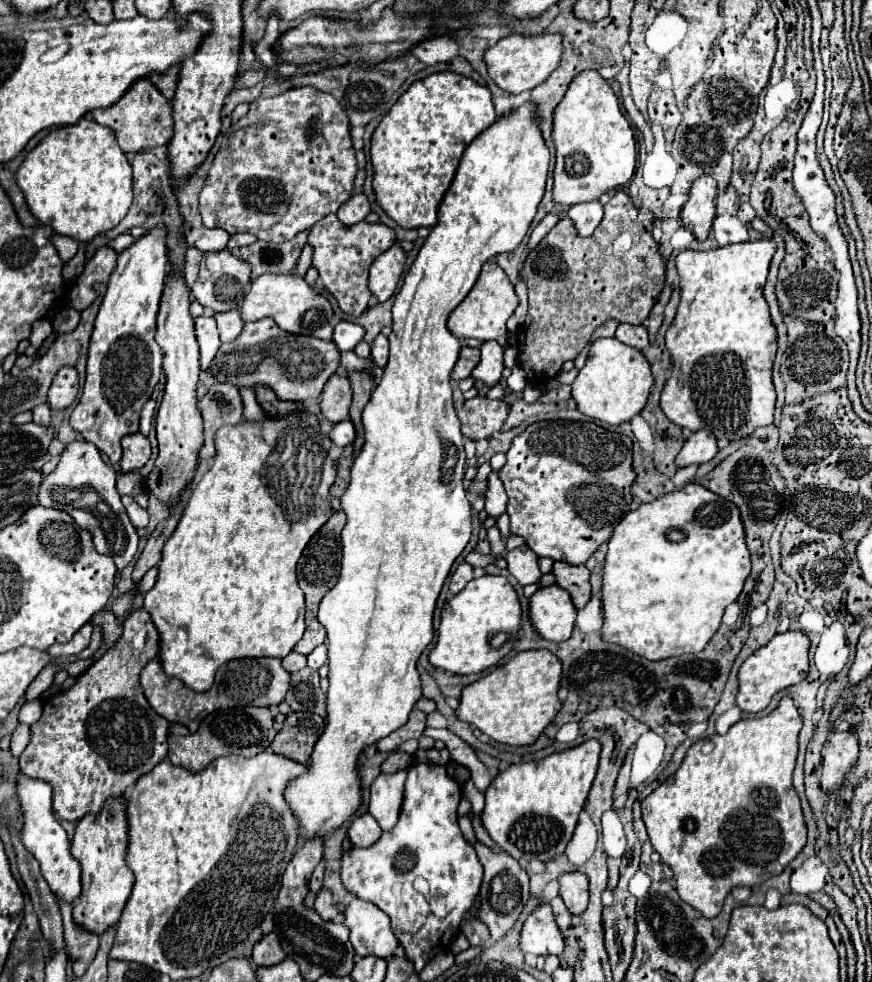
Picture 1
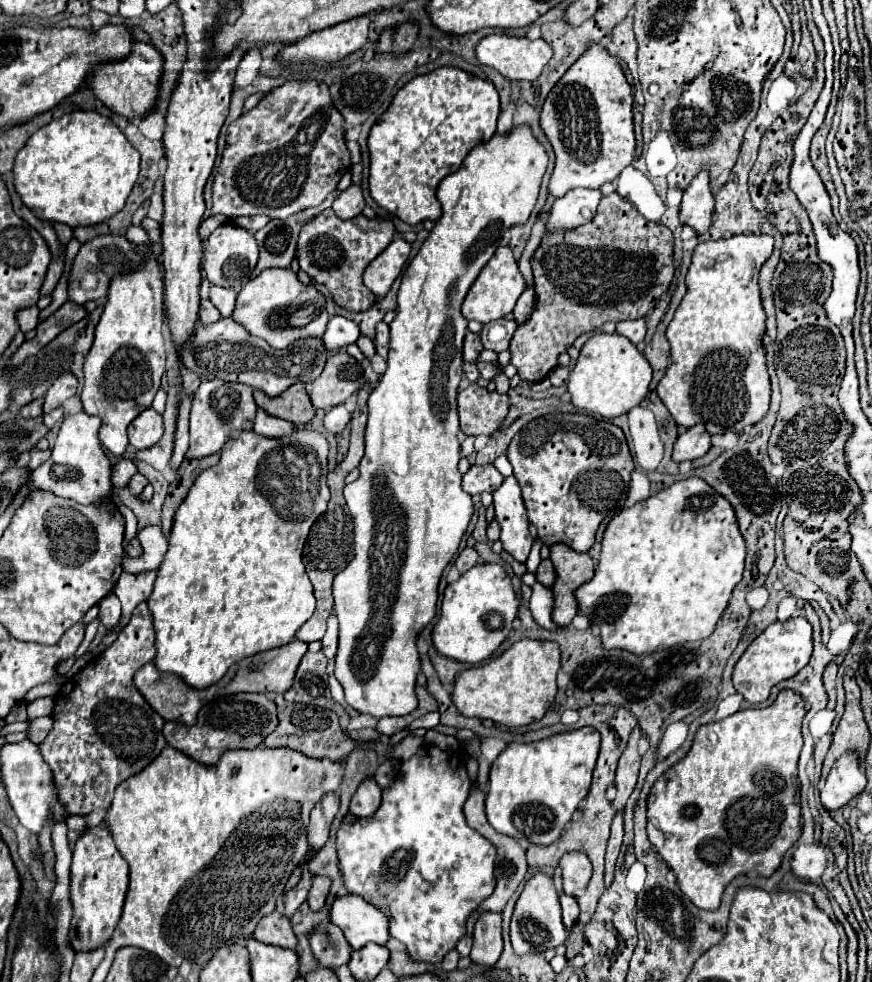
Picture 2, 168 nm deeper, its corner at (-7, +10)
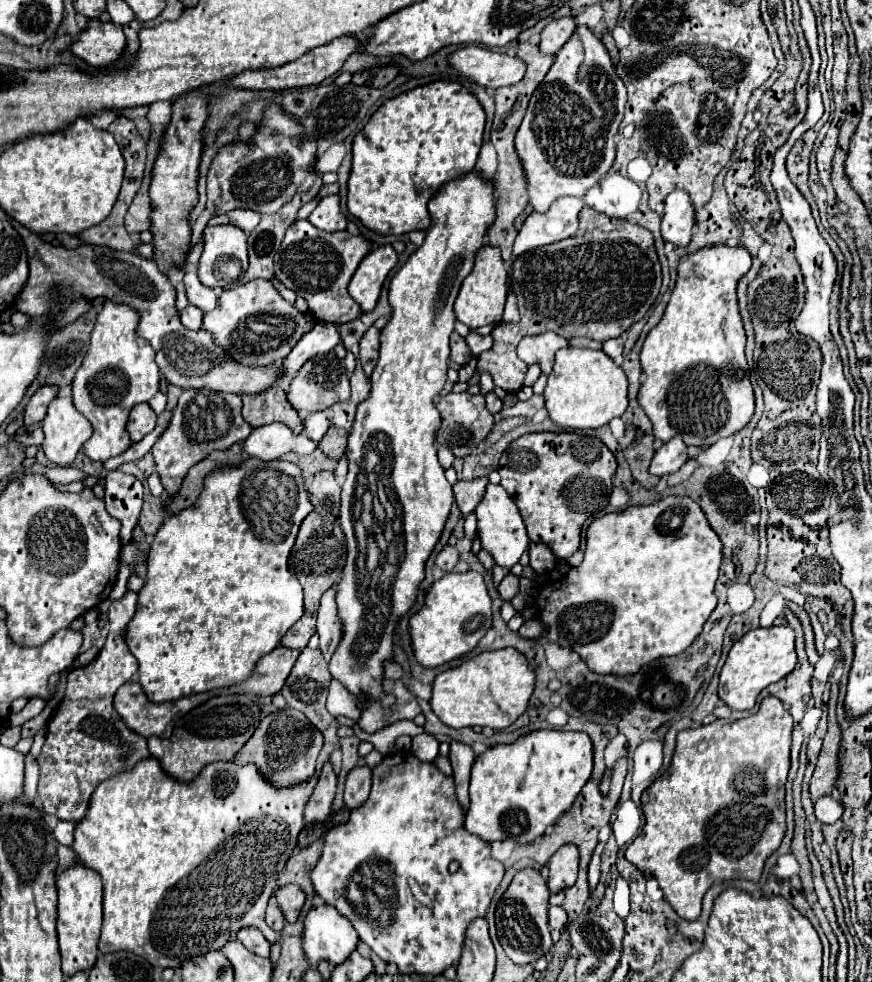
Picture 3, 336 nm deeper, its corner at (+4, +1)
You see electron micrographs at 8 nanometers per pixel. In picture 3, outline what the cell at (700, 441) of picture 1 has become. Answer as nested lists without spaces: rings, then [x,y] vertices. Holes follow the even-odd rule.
[[[672,438],[668,440],[660,450],[656,450],[652,462],[650,462],[650,474],[654,476],[666,476],[676,472],[678,468],[682,468],[682,464],[688,460],[688,452],[686,452],[686,444],[682,442],[682,438]]]

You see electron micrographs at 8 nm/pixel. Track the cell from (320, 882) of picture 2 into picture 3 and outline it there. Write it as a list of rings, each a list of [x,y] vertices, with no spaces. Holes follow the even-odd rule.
[[[292,884],[278,888],[278,892],[274,892],[274,894],[276,894],[276,900],[278,900],[278,906],[282,908],[286,922],[296,922],[300,910],[304,906],[306,894],[298,886],[292,886]]]

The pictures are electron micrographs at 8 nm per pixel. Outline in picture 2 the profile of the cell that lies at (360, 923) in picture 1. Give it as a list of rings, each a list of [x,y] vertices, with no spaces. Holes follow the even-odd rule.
[[[359,895],[337,897],[333,901],[331,921],[343,929],[353,949],[361,949],[367,943],[385,945],[391,937],[387,933],[387,915]]]

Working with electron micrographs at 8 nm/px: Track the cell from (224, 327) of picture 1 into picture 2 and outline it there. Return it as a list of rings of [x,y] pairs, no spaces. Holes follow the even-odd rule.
[[[211,285],[211,295],[209,295],[209,299],[211,299],[213,305],[221,311],[221,317],[231,317],[231,313],[235,311],[237,293],[235,293],[233,289],[223,289],[223,287]]]

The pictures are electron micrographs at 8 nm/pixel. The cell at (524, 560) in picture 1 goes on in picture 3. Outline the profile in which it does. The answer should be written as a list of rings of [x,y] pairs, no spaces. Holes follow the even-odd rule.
[[[488,484],[484,498],[478,502],[474,514],[478,518],[478,538],[482,542],[482,548],[492,554],[492,558],[496,560],[498,566],[510,570],[520,560],[520,556],[526,552],[526,548],[530,544],[526,526],[522,522],[522,516],[518,512],[516,504],[512,502],[512,498],[506,494],[506,490],[500,484]]]

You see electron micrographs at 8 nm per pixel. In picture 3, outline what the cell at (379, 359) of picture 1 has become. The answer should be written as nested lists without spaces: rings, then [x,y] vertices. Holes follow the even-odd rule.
[[[372,326],[370,330],[366,330],[366,334],[360,340],[360,364],[368,376],[372,374],[372,370],[376,366],[378,348],[380,348],[380,330],[376,326]]]

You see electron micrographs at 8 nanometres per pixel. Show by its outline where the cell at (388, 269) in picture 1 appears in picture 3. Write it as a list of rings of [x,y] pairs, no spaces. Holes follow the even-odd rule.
[[[390,244],[374,248],[360,262],[358,270],[354,272],[348,284],[348,294],[360,304],[364,312],[372,312],[372,308],[376,306],[384,280],[390,274],[390,270],[396,266],[396,262],[398,254]]]

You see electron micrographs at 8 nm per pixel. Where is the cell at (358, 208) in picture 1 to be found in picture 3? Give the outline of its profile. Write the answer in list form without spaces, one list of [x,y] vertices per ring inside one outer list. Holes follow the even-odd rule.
[[[332,194],[318,202],[318,206],[310,212],[308,222],[312,222],[316,228],[324,232],[338,232],[346,230],[346,218],[340,212],[340,196]]]

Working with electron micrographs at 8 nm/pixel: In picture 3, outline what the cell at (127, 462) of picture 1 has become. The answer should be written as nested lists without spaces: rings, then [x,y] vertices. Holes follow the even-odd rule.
[[[142,402],[142,404],[136,404],[130,412],[130,420],[128,420],[128,432],[130,432],[130,438],[132,442],[138,442],[142,440],[148,432],[152,432],[156,426],[156,414],[154,410],[150,408],[148,402]]]

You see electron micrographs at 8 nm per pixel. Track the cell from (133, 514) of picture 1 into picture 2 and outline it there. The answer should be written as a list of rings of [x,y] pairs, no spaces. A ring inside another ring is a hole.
[[[141,473],[133,475],[133,479],[129,481],[129,491],[131,491],[131,495],[133,495],[133,497],[139,497],[141,491],[145,489],[145,485],[147,485],[147,479],[145,479]]]

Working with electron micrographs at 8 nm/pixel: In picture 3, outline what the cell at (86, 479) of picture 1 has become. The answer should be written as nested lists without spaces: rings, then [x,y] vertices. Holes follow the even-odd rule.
[[[56,396],[50,402],[42,430],[44,454],[62,466],[68,466],[80,452],[82,444],[92,436],[92,426],[88,418],[76,410],[72,396]]]

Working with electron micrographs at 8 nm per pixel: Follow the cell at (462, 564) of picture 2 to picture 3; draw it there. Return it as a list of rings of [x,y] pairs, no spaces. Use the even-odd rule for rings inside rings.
[[[444,546],[440,552],[438,552],[438,556],[436,556],[436,566],[438,568],[442,568],[444,572],[452,572],[454,570],[454,566],[456,566],[456,562],[458,562],[458,550],[456,550],[456,546]]]

